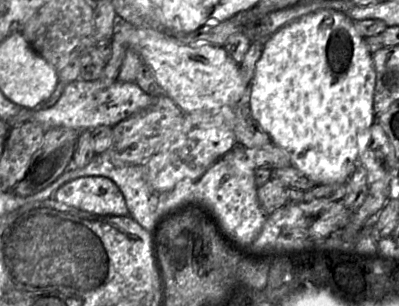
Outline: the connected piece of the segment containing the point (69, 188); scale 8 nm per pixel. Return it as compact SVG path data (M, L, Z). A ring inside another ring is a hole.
M85 176L70 180L56 190L54 199L97 215L129 215L118 186L102 176Z

